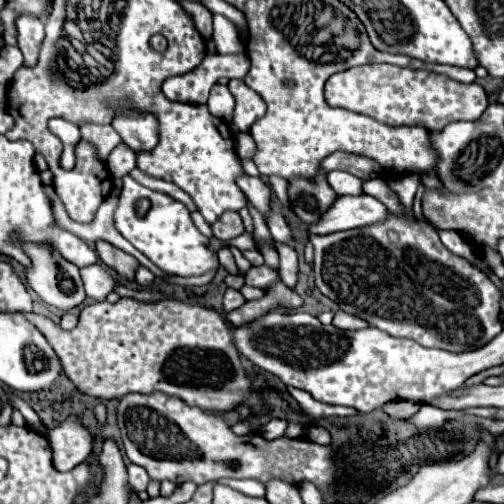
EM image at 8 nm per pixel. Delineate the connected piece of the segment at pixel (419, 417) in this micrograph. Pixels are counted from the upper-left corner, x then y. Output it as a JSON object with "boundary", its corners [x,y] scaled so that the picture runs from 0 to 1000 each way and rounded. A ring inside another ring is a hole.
{"boundary":[[[839,802],[835,813],[815,829],[815,837],[827,845],[879,845],[889,835],[893,835],[893,815],[867,813],[855,810],[851,802]]]}

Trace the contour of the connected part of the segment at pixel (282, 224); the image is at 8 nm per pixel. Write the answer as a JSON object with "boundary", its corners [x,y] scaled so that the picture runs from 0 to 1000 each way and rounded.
{"boundary":[[[534,417],[530,421],[530,452],[538,456],[538,468],[546,472],[546,476],[554,476],[554,480],[581,480],[581,460],[577,460],[577,452],[573,452],[573,444],[569,444],[569,437],[565,437],[565,429],[562,425],[550,425],[550,421],[542,421],[542,417]]]}

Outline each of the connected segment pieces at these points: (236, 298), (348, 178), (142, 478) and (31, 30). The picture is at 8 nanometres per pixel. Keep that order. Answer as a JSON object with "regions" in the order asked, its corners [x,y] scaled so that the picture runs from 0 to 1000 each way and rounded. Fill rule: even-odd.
{"regions":[[[[450,571],[442,589],[442,615],[444,619],[456,619],[478,609],[486,599],[488,595],[474,575]]],[[[657,341],[653,365],[669,385],[716,385],[716,357],[692,341]]],[[[256,921],[256,925],[252,925],[252,937],[256,937],[256,960],[260,960],[272,976],[280,976],[280,972],[292,968],[292,960],[296,960],[296,940],[292,940],[288,929],[280,929],[280,925],[272,925],[272,921]]],[[[42,28],[30,40],[30,52],[34,52],[34,91],[50,111],[50,131],[65,131],[65,123],[73,123],[77,91],[89,75],[85,44],[65,28]]]]}

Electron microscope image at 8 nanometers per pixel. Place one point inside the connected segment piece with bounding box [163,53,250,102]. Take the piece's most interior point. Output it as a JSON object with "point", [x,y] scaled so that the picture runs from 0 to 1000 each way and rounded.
{"point":[385,173]}

